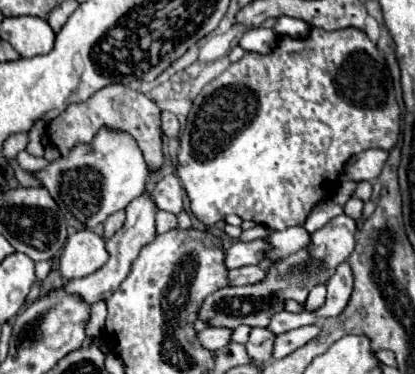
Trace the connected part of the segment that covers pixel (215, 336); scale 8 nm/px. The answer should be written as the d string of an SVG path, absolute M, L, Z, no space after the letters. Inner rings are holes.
M207 328L207 330L199 332L199 340L203 340L205 348L219 350L231 342L231 334L233 332L229 328Z

